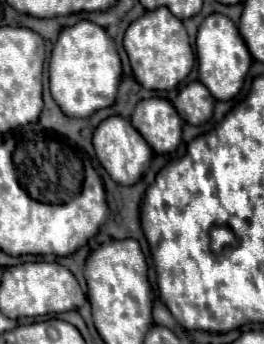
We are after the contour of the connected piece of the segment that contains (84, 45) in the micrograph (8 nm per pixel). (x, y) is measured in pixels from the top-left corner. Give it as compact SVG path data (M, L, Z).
M80 21L74 27L62 29L52 49L48 71L50 93L62 111L70 117L90 117L94 111L114 103L122 77L122 63L106 31L92 21Z

